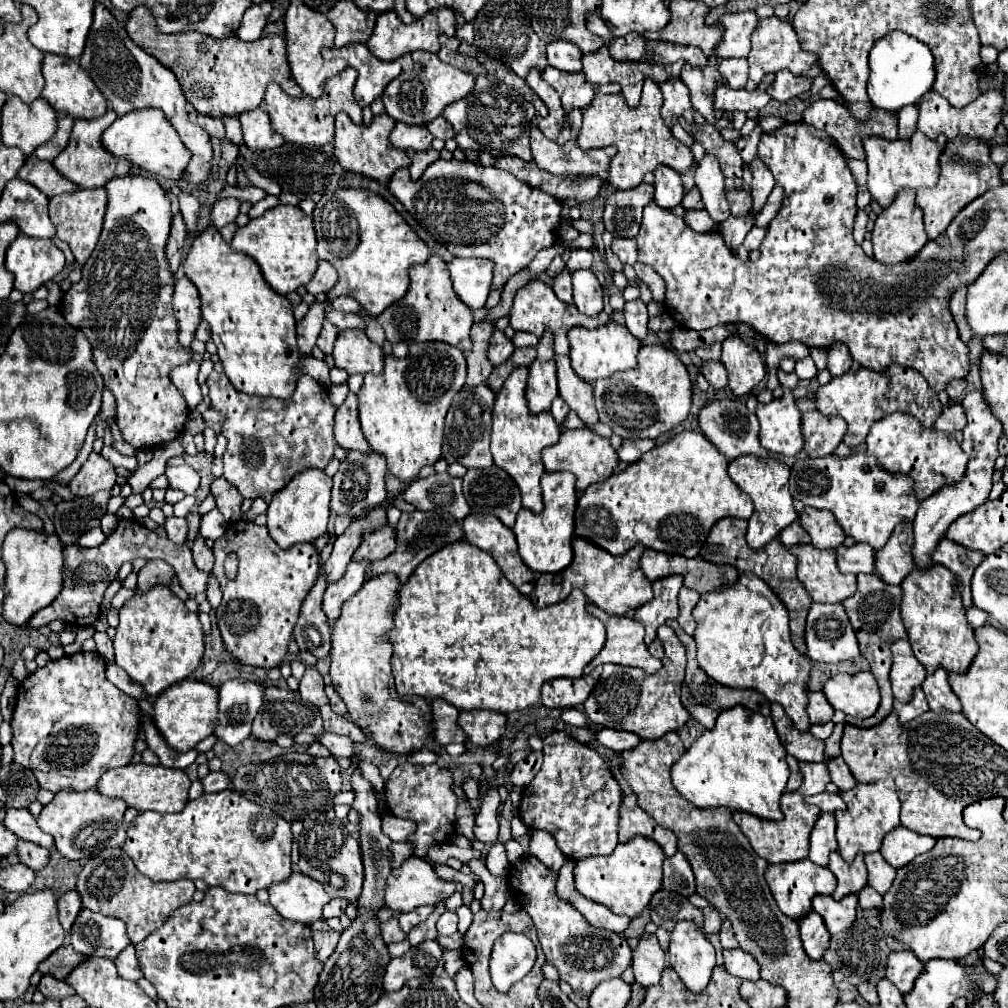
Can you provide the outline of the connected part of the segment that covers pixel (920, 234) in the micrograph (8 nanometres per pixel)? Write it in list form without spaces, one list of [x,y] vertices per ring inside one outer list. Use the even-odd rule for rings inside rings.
[[[901,191],[901,195],[897,195],[897,199],[887,209],[881,211],[881,215],[875,221],[871,241],[875,249],[875,259],[885,265],[907,263],[923,249],[929,237],[925,235],[923,229],[923,211],[915,203],[915,191]]]

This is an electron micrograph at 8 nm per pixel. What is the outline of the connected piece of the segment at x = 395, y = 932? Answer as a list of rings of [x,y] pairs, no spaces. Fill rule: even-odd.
[[[393,917],[385,923],[381,923],[381,937],[385,943],[393,943],[393,941],[403,941],[405,933],[399,929],[399,921]]]

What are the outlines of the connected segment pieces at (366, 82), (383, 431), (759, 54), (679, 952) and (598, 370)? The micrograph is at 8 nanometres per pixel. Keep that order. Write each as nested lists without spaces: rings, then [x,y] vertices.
[[[357,43],[353,47],[341,47],[341,49],[337,47],[325,49],[323,55],[325,59],[343,57],[349,63],[349,67],[357,69],[359,77],[355,81],[353,95],[361,107],[371,105],[377,97],[381,97],[387,83],[393,81],[401,73],[399,61],[393,61],[393,63],[379,61],[375,55],[371,55],[365,43]]]
[[[415,343],[409,349],[405,359],[397,359],[389,355],[385,359],[383,375],[365,375],[363,387],[359,389],[359,419],[365,439],[369,441],[375,453],[381,453],[387,461],[387,469],[401,481],[417,479],[421,467],[435,465],[441,457],[441,439],[443,439],[443,425],[449,403],[453,395],[465,385],[465,357],[457,347],[449,347],[445,343]]]
[[[769,17],[769,19],[759,19],[755,31],[753,31],[753,37],[751,37],[751,53],[747,57],[749,61],[749,81],[745,85],[747,91],[755,91],[757,85],[761,83],[763,75],[767,73],[777,73],[781,69],[789,69],[793,75],[801,75],[805,69],[809,69],[811,65],[815,65],[817,61],[817,55],[813,53],[807,53],[801,49],[799,41],[797,41],[797,35],[791,27],[789,21],[781,21],[777,17]]]
[[[681,921],[671,933],[669,963],[689,991],[701,993],[715,967],[715,949],[695,923]]]
[[[607,323],[595,329],[581,329],[573,327],[569,333],[569,345],[571,345],[571,369],[575,375],[587,383],[595,383],[597,379],[611,377],[617,371],[627,371],[637,365],[637,353],[641,349],[641,341],[629,333],[629,329],[621,323]]]

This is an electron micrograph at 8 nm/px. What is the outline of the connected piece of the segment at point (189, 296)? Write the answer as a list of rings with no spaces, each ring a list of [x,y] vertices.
[[[181,277],[175,281],[173,309],[179,321],[179,345],[185,351],[191,351],[193,359],[199,359],[201,355],[191,349],[191,341],[195,339],[195,331],[201,321],[201,299],[197,295],[195,285],[187,277]]]

